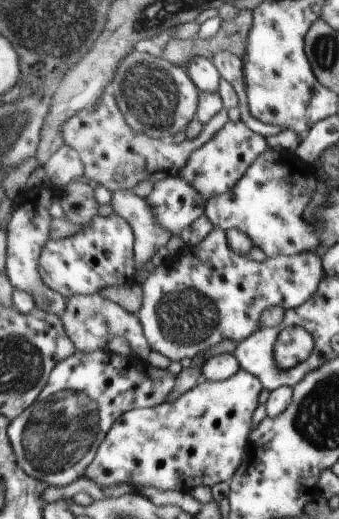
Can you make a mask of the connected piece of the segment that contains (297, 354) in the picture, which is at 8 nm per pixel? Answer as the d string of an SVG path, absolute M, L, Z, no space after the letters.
M288 327L279 332L273 343L273 360L281 370L303 362L313 350L311 336L301 327Z

